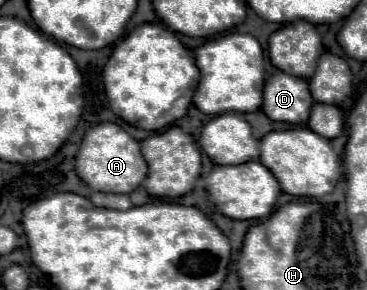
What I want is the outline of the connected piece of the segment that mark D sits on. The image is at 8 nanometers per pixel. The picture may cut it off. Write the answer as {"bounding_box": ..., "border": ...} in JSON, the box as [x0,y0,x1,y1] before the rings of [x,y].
{"bounding_box":[262,71,314,123],"border":[[[278,71],[266,81],[262,111],[274,121],[306,123],[312,103],[314,99],[308,91],[308,81],[302,77]]]}

